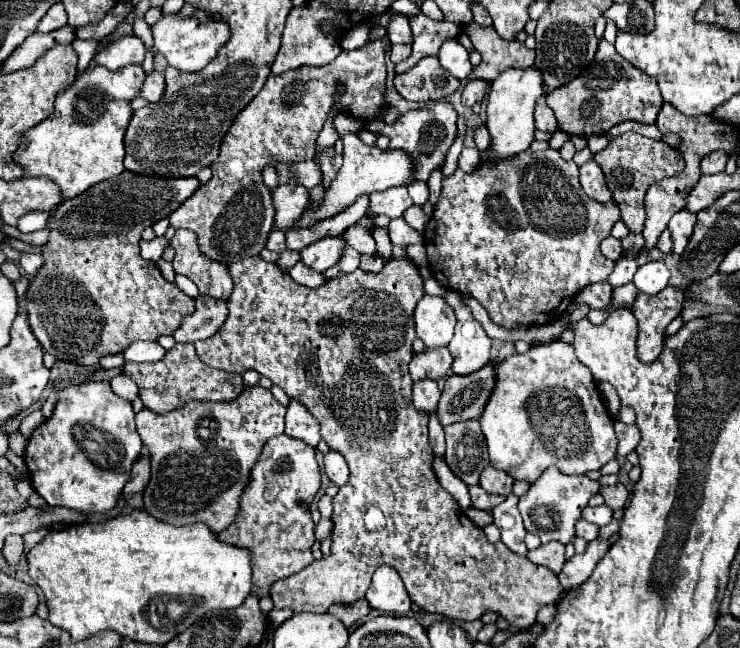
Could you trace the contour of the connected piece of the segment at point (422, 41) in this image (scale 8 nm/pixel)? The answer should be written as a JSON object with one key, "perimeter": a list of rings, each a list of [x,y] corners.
{"perimeter":[[[419,12],[417,16],[411,18],[411,30],[413,30],[413,50],[411,56],[401,62],[395,64],[395,74],[403,74],[409,72],[423,56],[437,56],[441,44],[445,40],[457,38],[459,34],[459,26],[451,24],[451,22],[435,22],[431,18],[427,18],[423,12]]]}

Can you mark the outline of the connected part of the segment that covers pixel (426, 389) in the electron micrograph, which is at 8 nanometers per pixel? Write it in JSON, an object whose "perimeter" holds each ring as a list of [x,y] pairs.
{"perimeter":[[[419,380],[413,384],[413,404],[423,410],[423,412],[431,412],[437,408],[439,402],[439,388],[435,380]]]}

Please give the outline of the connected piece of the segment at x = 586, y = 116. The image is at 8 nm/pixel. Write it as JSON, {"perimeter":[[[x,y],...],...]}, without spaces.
{"perimeter":[[[605,38],[599,40],[599,46],[601,46],[601,78],[577,76],[569,84],[549,92],[547,96],[547,104],[555,112],[559,128],[571,136],[577,134],[589,138],[595,134],[605,134],[611,126],[625,120],[655,124],[663,104],[657,80],[653,76],[647,76],[643,70],[635,68],[627,60],[623,60],[617,54],[615,46],[609,44]]]}

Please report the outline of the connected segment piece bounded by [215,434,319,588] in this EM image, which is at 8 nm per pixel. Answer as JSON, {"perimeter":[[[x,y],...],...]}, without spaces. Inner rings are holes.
{"perimeter":[[[285,434],[269,438],[257,464],[253,466],[251,478],[239,498],[239,514],[235,516],[235,522],[229,528],[225,528],[223,532],[215,534],[217,540],[221,540],[225,544],[251,550],[253,568],[255,568],[253,586],[257,586],[257,588],[271,586],[281,578],[289,578],[289,576],[301,572],[303,568],[307,568],[313,562],[311,546],[315,542],[315,536],[313,536],[313,520],[311,520],[309,504],[315,498],[317,490],[319,490],[319,466],[315,460],[315,450],[307,448],[307,444],[303,444],[299,440],[291,440]]]}

